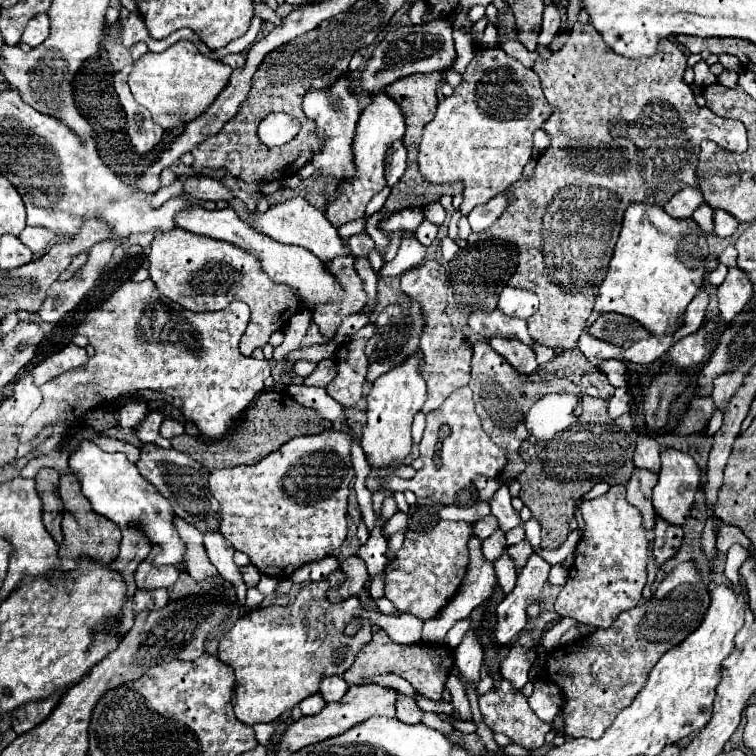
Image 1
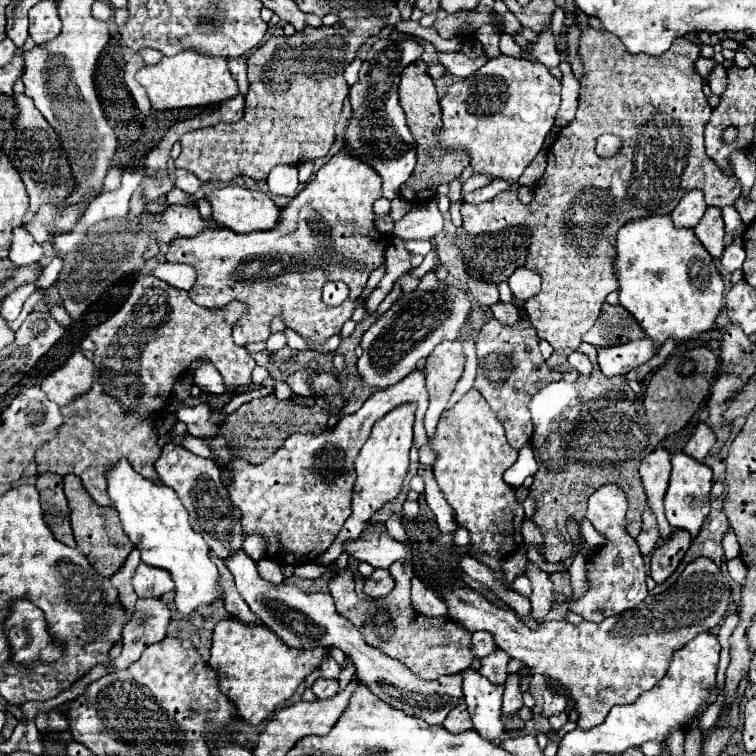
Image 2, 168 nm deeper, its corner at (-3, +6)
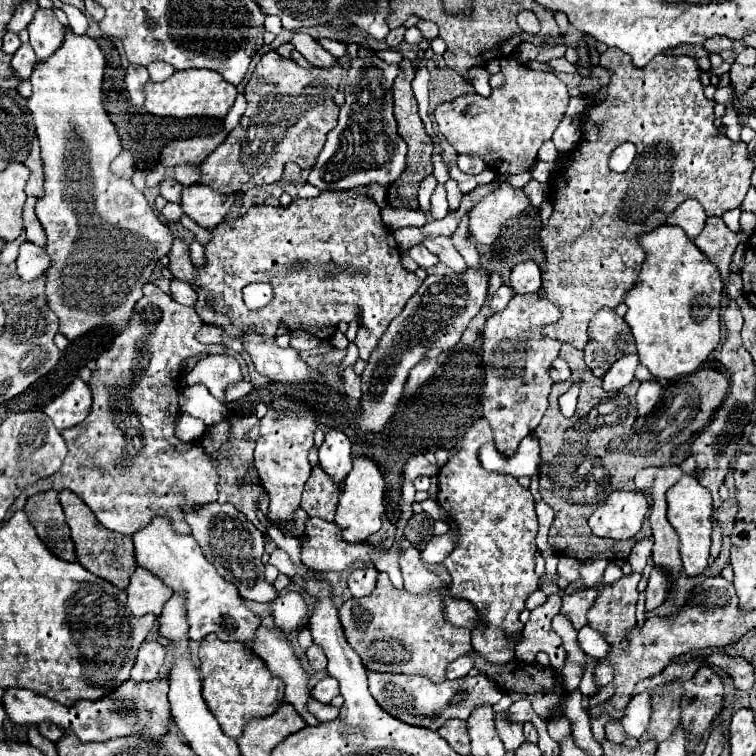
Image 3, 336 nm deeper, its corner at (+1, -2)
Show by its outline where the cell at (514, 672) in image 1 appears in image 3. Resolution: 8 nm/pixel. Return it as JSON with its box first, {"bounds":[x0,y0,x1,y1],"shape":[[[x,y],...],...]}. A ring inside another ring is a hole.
{"bounds":[496,720,524,752],"shape":[[[508,720],[498,722],[496,724],[498,736],[504,742],[504,748],[514,752],[522,742],[524,742],[524,734],[522,734],[522,726],[520,724],[508,724]]]}

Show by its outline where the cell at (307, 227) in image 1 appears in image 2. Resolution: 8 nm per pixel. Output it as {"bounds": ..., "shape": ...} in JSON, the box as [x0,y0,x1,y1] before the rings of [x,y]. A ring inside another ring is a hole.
{"bounds":[208,186,282,232],"shape":[[[226,186],[208,192],[212,216],[234,232],[264,232],[276,228],[282,208],[266,192],[254,192],[240,186]]]}

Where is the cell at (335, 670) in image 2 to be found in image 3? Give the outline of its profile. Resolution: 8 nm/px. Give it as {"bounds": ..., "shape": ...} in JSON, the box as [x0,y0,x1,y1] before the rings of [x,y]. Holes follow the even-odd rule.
{"bounds":[306,644,326,672],"shape":[[[312,644],[308,650],[306,650],[306,656],[308,656],[308,662],[310,662],[310,668],[314,672],[318,670],[326,670],[326,656],[322,652],[322,648],[318,644]]]}

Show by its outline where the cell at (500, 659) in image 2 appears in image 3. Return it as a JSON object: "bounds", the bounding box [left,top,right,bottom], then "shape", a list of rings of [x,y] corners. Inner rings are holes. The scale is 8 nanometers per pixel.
{"bounds":[438,418,540,664],"shape":[[[480,418],[456,444],[458,454],[438,472],[438,504],[458,524],[460,532],[456,548],[444,560],[452,576],[448,592],[468,600],[484,620],[486,628],[472,632],[474,650],[486,660],[504,664],[514,658],[514,636],[522,632],[518,614],[524,610],[528,596],[540,586],[540,578],[534,572],[538,520],[528,488],[520,486],[510,474],[482,468],[478,448],[484,442],[492,442],[492,428]]]}

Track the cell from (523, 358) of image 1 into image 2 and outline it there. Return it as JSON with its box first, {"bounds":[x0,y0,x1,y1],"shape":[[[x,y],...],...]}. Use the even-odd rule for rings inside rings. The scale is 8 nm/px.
{"bounds":[490,304,520,328],"shape":[[[496,304],[496,308],[490,308],[492,310],[492,316],[496,320],[500,320],[502,326],[510,326],[514,328],[518,322],[520,322],[520,312],[514,304]]]}

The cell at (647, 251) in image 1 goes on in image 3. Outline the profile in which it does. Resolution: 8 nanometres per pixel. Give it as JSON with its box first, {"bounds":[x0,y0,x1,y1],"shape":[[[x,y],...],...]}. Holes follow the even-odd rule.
{"bounds":[624,224,724,380],"shape":[[[664,224],[662,228],[656,228],[656,232],[642,236],[640,244],[646,250],[646,260],[642,264],[636,288],[626,294],[624,302],[628,312],[624,320],[634,334],[640,364],[644,364],[654,378],[674,380],[678,376],[696,372],[720,342],[720,298],[724,286],[722,276],[716,264],[696,248],[696,244],[684,234],[682,228]]]}

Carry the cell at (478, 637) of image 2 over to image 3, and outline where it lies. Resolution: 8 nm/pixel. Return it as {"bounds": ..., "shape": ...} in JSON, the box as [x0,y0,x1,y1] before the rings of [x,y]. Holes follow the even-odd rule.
{"bounds":[446,656,474,680],"shape":[[[460,656],[452,664],[446,666],[446,678],[454,680],[454,678],[460,678],[460,676],[466,676],[472,668],[474,668],[474,660],[470,656]]]}

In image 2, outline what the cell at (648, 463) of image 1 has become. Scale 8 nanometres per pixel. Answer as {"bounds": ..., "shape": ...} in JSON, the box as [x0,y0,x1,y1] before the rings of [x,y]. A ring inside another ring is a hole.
{"bounds":[640,446,672,540],"shape":[[[662,446],[654,448],[640,462],[640,476],[642,476],[642,482],[644,482],[648,504],[656,512],[656,518],[658,518],[660,538],[666,540],[672,532],[672,526],[664,518],[662,500],[664,500],[664,492],[666,492],[666,486],[668,486],[668,478],[670,478],[670,452]]]}

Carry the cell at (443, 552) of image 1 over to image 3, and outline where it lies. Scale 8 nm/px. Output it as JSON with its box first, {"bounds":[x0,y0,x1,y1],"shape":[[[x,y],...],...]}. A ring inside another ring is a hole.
{"bounds":[348,568,378,598],"shape":[[[354,568],[352,574],[348,576],[348,590],[352,592],[354,598],[360,598],[360,596],[368,596],[372,592],[372,588],[376,586],[376,574],[378,570],[376,568]]]}

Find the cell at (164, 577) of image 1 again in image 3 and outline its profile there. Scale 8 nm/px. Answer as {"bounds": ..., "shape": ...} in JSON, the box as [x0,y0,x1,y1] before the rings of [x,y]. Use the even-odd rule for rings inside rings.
{"bounds":[126,568,172,616],"shape":[[[138,568],[130,578],[126,594],[128,594],[128,606],[132,608],[134,616],[144,616],[148,612],[158,616],[164,600],[172,596],[172,590],[150,570]]]}

